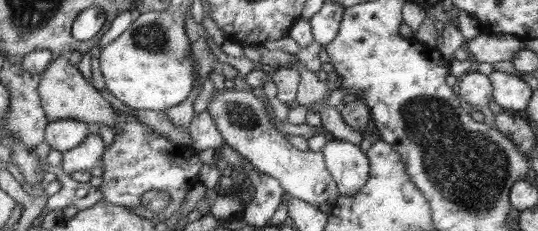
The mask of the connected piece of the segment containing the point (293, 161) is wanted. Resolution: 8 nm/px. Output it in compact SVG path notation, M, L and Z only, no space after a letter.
M245 86L217 89L206 110L213 117L224 142L235 148L235 151L239 152L243 159L247 159L254 169L257 168L263 174L278 180L291 196L309 202L317 208L321 204L335 204L340 192L332 174L327 170L322 150L301 152L289 144L288 136L283 136L271 123L265 104L254 96L250 89Z

